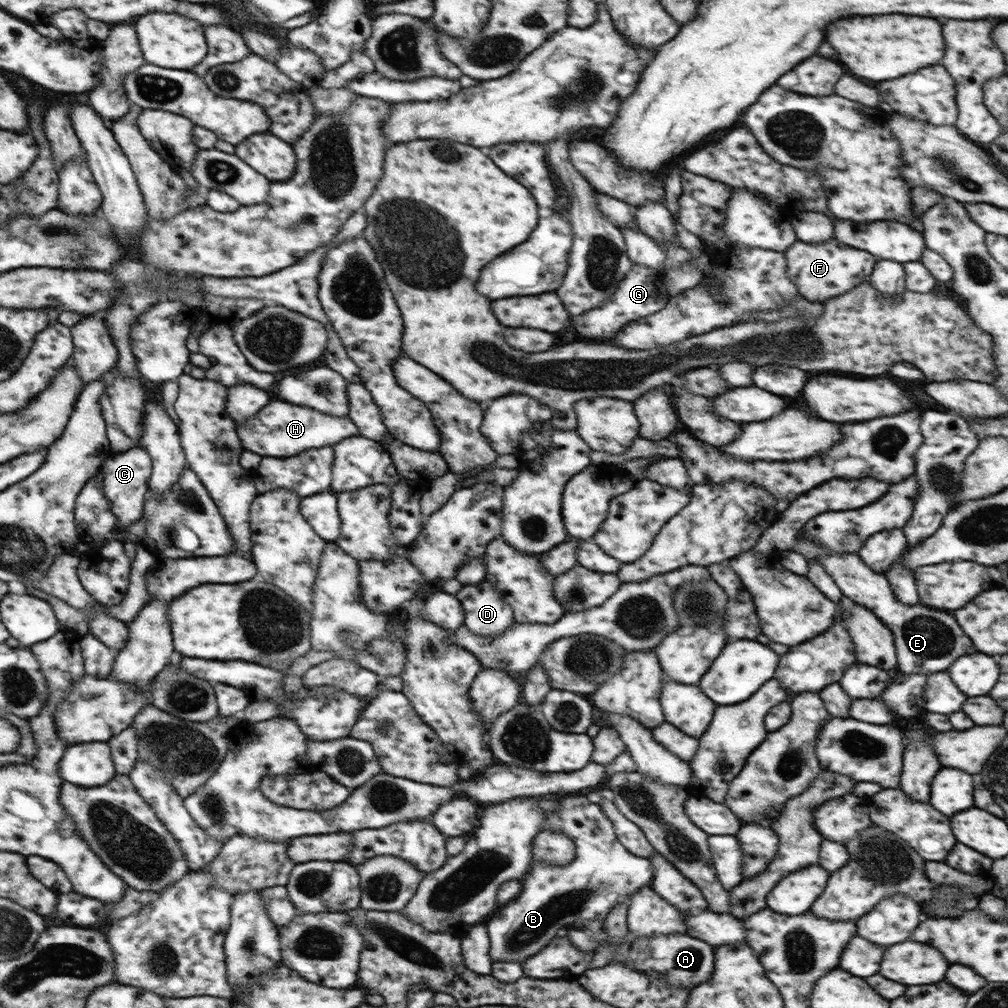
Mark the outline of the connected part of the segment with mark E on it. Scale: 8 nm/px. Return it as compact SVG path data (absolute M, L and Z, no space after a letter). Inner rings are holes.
M798 536L796 544L792 548L798 554L803 554L808 560L820 562L828 582L835 584L841 590L844 598L855 604L860 604L871 610L895 635L897 666L906 674L928 674L928 672L940 672L946 670L952 662L964 654L976 652L970 638L960 630L954 616L918 604L902 604L896 596L893 596L888 579L882 573L874 572L857 554L840 552L828 552L826 547L816 539Z

